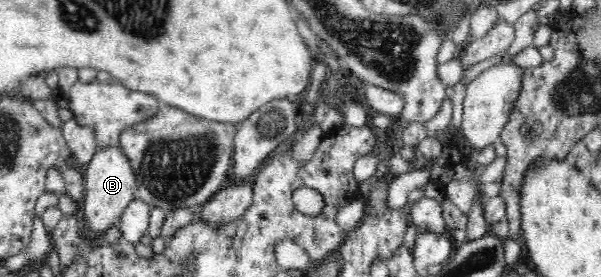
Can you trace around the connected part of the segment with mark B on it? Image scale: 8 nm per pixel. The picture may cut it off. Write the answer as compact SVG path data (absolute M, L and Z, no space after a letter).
M103 145L96 149L89 161L83 167L84 196L81 199L81 208L84 218L86 234L97 238L105 234L107 228L117 226L125 205L136 196L137 189L134 171L129 157L118 145Z

